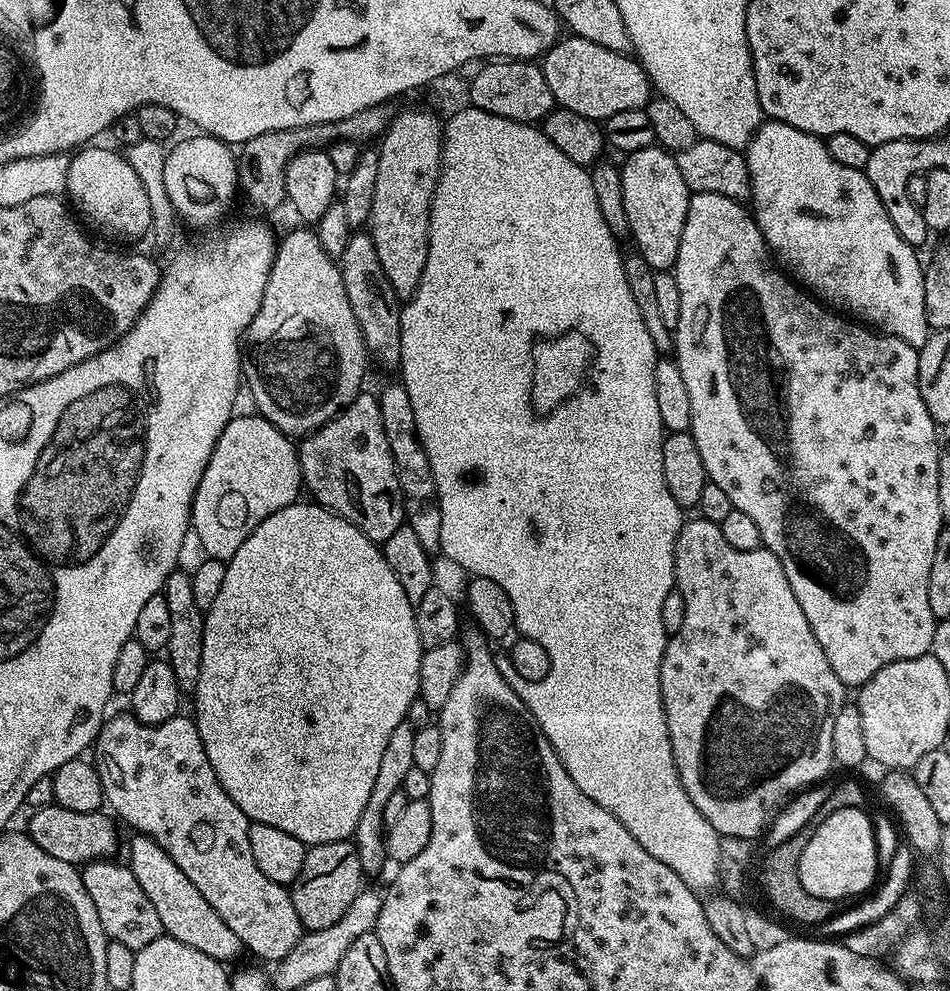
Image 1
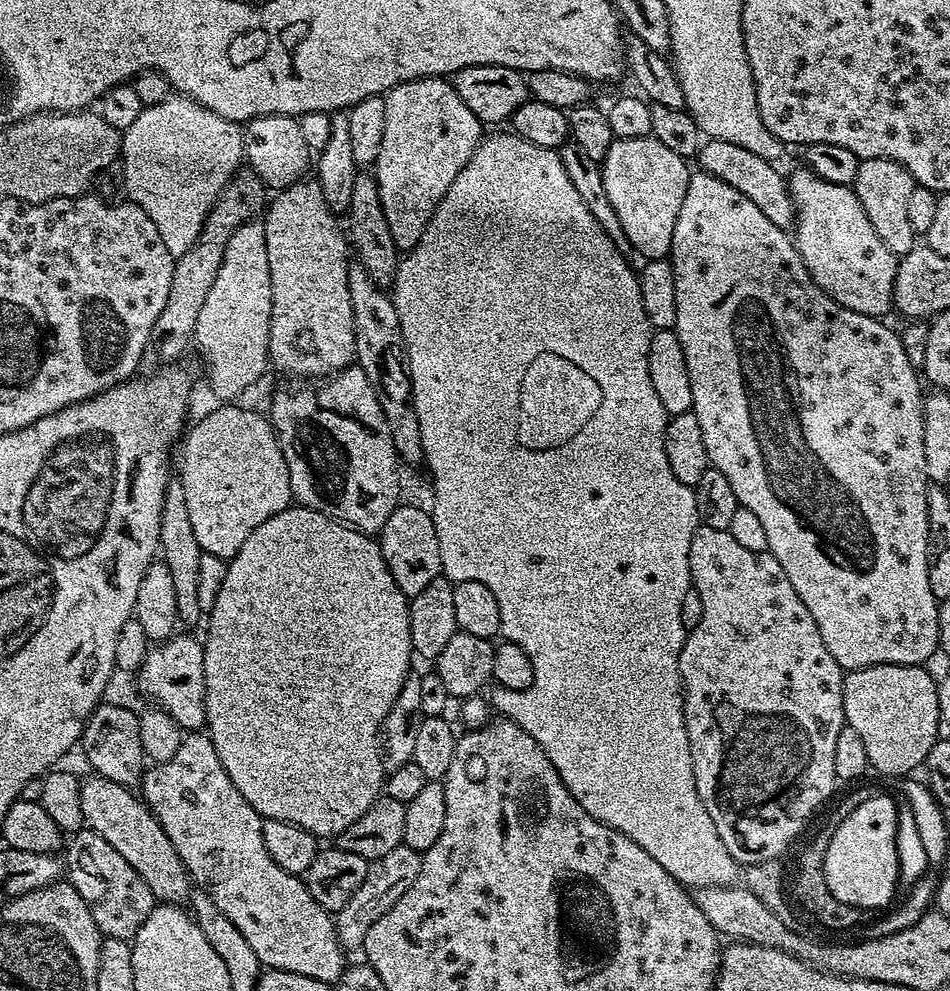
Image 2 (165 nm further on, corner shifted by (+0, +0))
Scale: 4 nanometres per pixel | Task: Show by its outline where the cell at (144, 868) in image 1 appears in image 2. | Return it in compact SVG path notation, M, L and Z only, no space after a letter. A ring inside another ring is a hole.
M92 774L89 777L89 780L85 779L80 786L85 825L102 834L102 838L106 838L106 842L110 842L110 846L114 846L114 850L118 850L118 854L122 854L122 858L126 858L126 862L130 862L130 866L138 870L142 882L150 886L159 903L187 905L192 895L193 881L182 858L178 858L178 850L174 850L174 842L166 838L166 830L162 830L156 815L131 787L105 776Z

